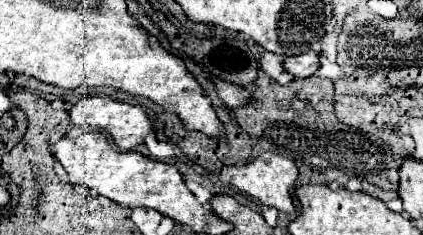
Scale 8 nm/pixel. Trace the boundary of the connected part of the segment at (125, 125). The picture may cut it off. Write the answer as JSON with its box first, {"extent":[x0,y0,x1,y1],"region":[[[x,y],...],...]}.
{"extent":[69,95,151,151],"region":[[[87,95],[78,101],[69,112],[70,119],[73,121],[73,125],[81,127],[81,125],[93,125],[93,127],[99,127],[99,129],[105,129],[115,145],[121,149],[121,151],[131,151],[133,147],[141,145],[143,139],[147,137],[147,133],[151,131],[151,121],[145,113],[143,107],[137,107],[137,105],[129,105],[129,103],[121,103],[121,101],[115,101],[109,96],[90,96]]]}

